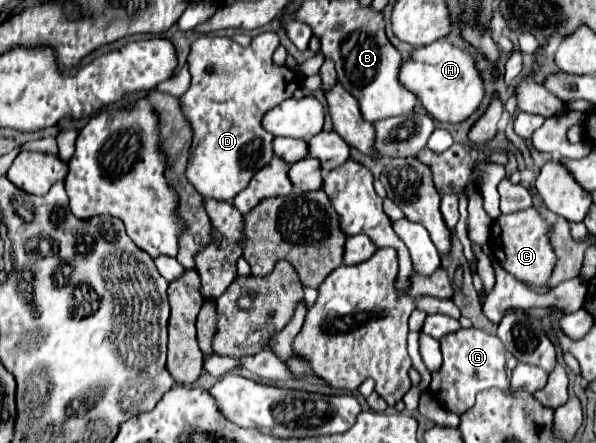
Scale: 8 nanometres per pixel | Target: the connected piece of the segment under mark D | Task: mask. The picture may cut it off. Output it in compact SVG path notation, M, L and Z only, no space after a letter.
M273 32L257 34L245 48L217 36L199 36L191 46L189 70L193 80L179 102L193 130L185 178L203 198L233 200L273 158L273 136L259 122L267 110L291 98L299 87L293 70L273 66L271 54L277 46L279 36Z

